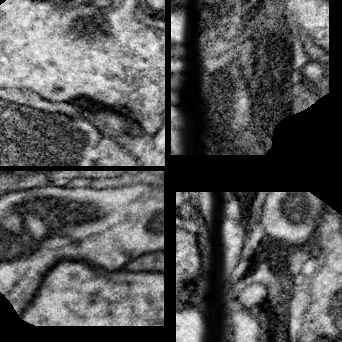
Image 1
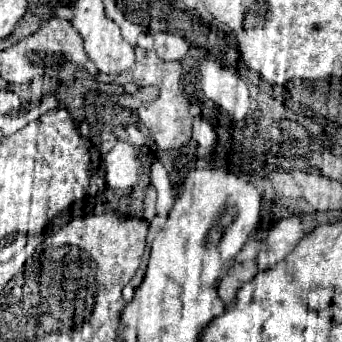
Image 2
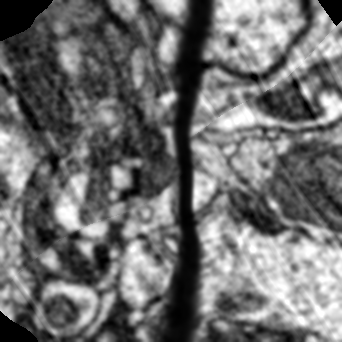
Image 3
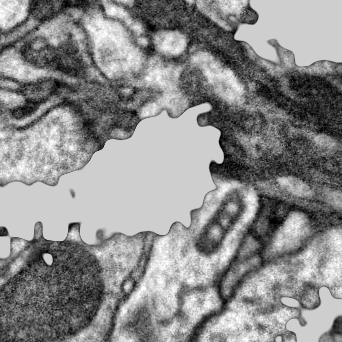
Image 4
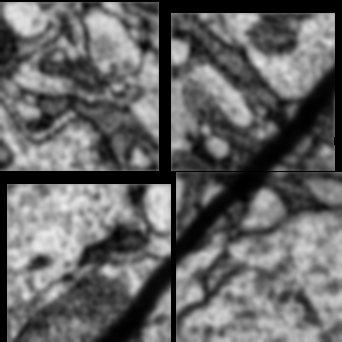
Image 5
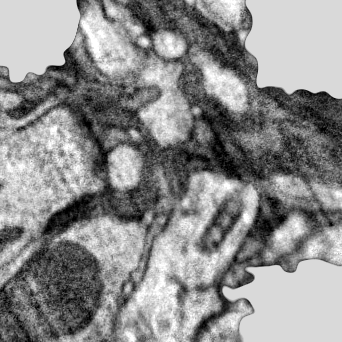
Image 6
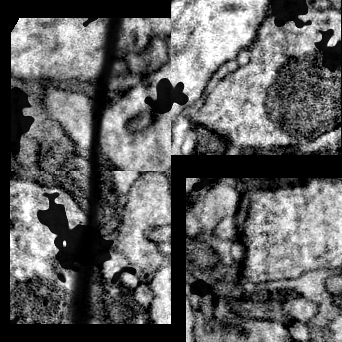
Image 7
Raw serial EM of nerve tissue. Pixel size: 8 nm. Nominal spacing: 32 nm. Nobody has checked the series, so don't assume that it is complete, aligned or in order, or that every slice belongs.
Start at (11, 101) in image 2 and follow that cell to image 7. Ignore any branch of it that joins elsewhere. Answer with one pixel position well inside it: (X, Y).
(301, 308)

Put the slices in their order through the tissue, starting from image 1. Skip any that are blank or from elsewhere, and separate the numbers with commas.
1, 3, 5, 4, 6, 2, 7

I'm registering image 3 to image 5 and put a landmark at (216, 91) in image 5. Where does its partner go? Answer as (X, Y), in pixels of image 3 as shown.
(73, 205)

